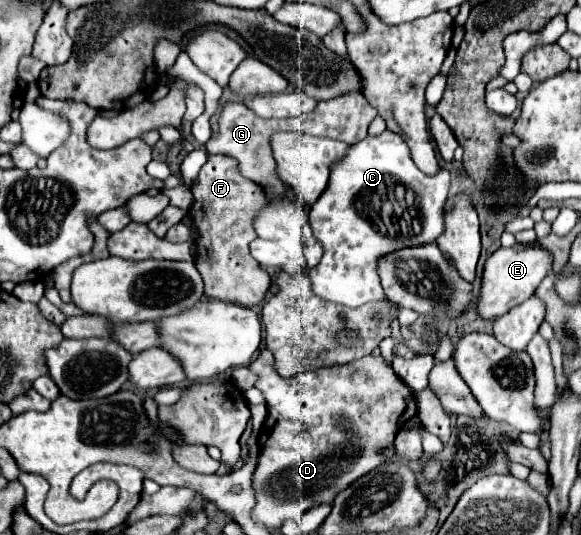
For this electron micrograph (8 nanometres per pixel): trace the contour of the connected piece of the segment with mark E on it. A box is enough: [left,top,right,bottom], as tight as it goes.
[478,244,552,320]

